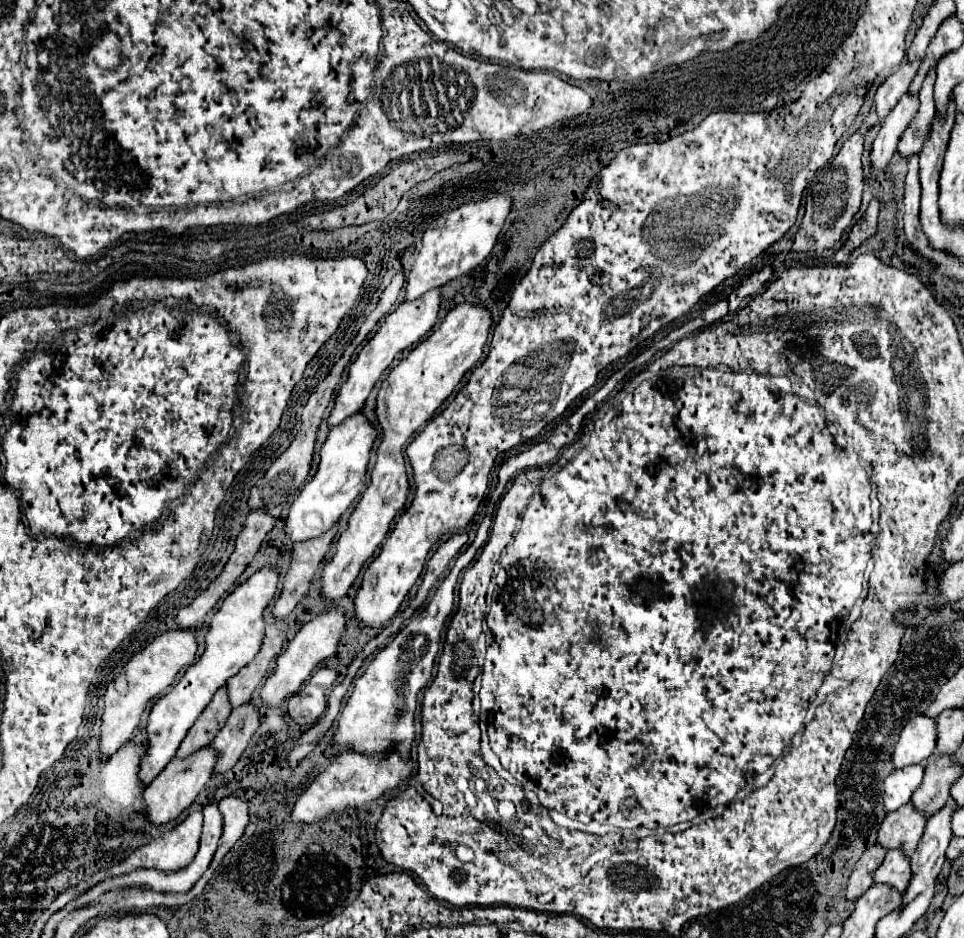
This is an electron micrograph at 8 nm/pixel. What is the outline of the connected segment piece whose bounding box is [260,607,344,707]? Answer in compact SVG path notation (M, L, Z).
M334 607L326 609L322 615L318 615L310 623L304 623L302 629L296 633L296 637L288 643L286 651L276 659L276 667L272 675L266 679L264 687L260 689L262 703L268 707L278 707L284 699L296 695L300 687L304 685L306 677L316 669L316 665L336 653L336 645L338 645L342 631L344 631L344 611L334 609Z

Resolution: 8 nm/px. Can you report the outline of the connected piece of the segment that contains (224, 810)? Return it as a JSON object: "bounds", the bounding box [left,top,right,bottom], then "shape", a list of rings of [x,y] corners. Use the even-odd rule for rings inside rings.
{"bounds":[188,797,248,897],"shape":[[[226,797],[218,803],[220,807],[220,813],[224,817],[224,833],[220,837],[220,843],[218,843],[218,851],[210,863],[210,869],[202,875],[202,879],[194,885],[194,889],[188,893],[188,897],[198,897],[202,893],[202,889],[206,887],[206,883],[210,881],[212,873],[216,871],[216,867],[220,865],[220,861],[224,859],[224,855],[234,847],[234,843],[244,835],[246,827],[248,827],[248,805],[238,799],[238,797]]]}

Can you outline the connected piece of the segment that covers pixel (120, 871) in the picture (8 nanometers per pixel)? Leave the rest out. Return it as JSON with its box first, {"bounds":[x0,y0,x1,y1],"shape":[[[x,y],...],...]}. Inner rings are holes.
{"bounds":[116,811,202,877],"shape":[[[194,811],[178,827],[164,833],[160,839],[152,841],[146,847],[132,851],[122,863],[116,865],[116,877],[124,875],[124,873],[132,873],[134,869],[158,869],[158,871],[164,871],[164,873],[176,873],[180,869],[186,869],[198,853],[200,835],[202,835],[202,811]]]}

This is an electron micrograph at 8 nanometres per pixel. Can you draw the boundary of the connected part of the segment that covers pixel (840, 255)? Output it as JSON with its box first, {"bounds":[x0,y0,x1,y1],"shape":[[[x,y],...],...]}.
{"bounds":[834,199,880,265],"shape":[[[872,199],[870,205],[868,205],[868,209],[866,209],[866,213],[864,213],[864,217],[852,227],[848,241],[846,241],[844,247],[836,253],[834,261],[836,261],[838,265],[844,265],[844,263],[848,261],[850,253],[852,253],[856,247],[860,247],[860,245],[862,245],[864,241],[868,241],[872,235],[876,235],[876,229],[878,229],[878,211],[880,211],[880,203],[878,203],[876,199]]]}

